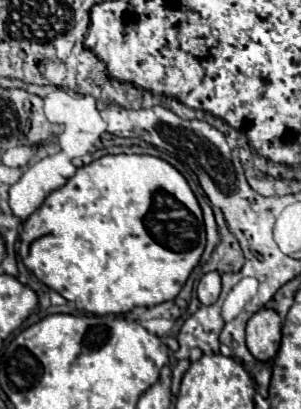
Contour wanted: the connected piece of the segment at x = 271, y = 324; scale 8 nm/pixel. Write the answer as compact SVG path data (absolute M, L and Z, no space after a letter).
M260 309L246 327L248 351L262 363L276 357L282 341L282 319L272 309Z

